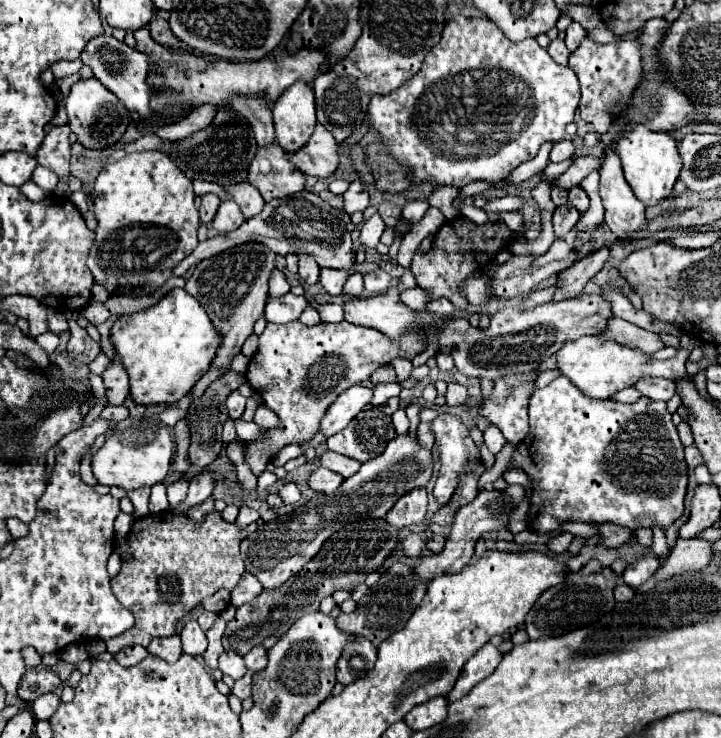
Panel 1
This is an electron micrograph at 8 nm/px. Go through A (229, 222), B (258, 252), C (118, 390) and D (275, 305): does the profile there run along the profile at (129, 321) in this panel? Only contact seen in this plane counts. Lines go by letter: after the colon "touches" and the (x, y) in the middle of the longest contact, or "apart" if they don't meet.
A: apart
B: touches (208, 319)
C: touches (127, 373)
D: apart

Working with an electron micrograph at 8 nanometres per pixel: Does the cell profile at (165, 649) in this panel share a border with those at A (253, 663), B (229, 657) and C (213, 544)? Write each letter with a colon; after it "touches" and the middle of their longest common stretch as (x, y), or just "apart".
A: apart
B: apart
C: touches (160, 637)

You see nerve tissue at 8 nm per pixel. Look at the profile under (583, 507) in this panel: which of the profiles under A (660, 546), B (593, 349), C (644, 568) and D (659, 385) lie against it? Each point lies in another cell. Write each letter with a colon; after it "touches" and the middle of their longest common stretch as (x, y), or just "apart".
A: touches (659, 526)
B: touches (580, 390)
C: apart
D: touches (654, 399)

